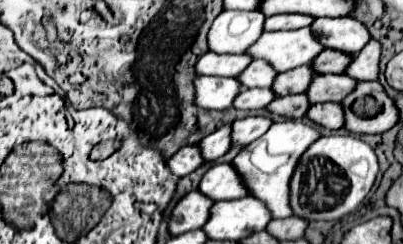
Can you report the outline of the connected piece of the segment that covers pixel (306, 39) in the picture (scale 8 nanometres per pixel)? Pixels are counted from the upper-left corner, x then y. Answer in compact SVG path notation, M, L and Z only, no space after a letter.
M305 27L295 31L263 33L245 51L245 55L267 61L275 71L289 71L293 67L309 65L321 51L321 43L317 43L317 37L309 31L309 27Z

